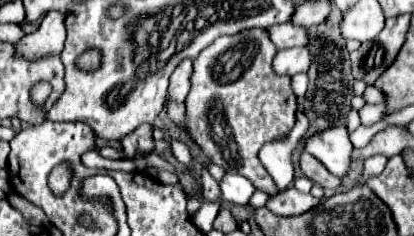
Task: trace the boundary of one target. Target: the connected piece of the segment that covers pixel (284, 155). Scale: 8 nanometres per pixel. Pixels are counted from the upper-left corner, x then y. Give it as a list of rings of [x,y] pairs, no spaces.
[[[304,113],[298,115],[294,129],[288,133],[288,139],[282,143],[268,143],[260,151],[260,161],[266,167],[268,175],[274,179],[278,191],[286,189],[290,181],[294,179],[294,167],[292,167],[292,151],[296,149],[298,141],[308,131],[308,119]]]

